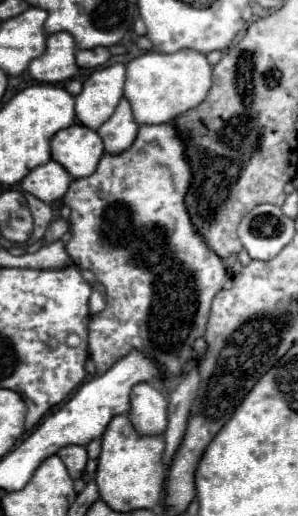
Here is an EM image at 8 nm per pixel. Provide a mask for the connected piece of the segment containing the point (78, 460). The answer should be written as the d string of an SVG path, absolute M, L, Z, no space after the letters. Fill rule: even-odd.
M66 445L66 447L62 447L58 451L58 457L62 457L62 461L68 467L68 473L70 473L72 479L82 477L84 469L86 469L86 461L88 461L86 447L82 447L82 445Z

